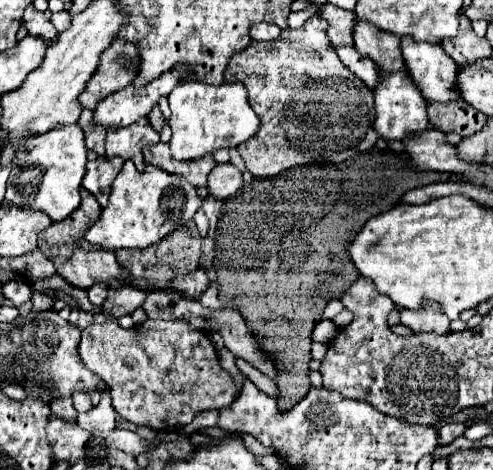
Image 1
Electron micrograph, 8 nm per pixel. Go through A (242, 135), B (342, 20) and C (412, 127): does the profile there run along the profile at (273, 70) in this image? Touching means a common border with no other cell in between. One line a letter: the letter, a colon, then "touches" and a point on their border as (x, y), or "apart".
A: touches (250, 107)
B: touches (326, 30)
C: touches (375, 115)

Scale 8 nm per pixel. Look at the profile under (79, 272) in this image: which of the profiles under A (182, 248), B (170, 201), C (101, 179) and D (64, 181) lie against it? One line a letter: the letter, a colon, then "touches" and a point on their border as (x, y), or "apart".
A: touches (124, 267)
B: touches (93, 223)
C: touches (93, 196)
D: touches (71, 211)

